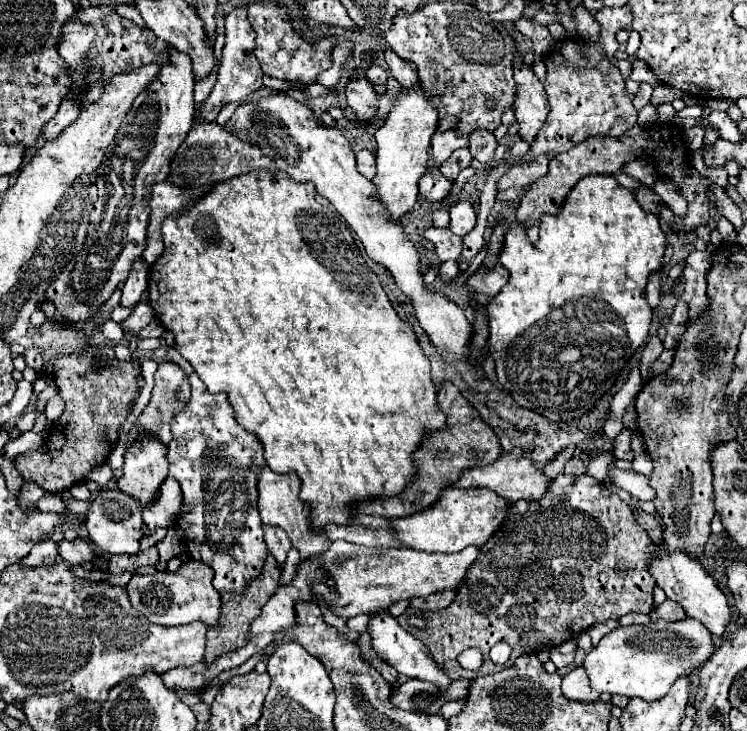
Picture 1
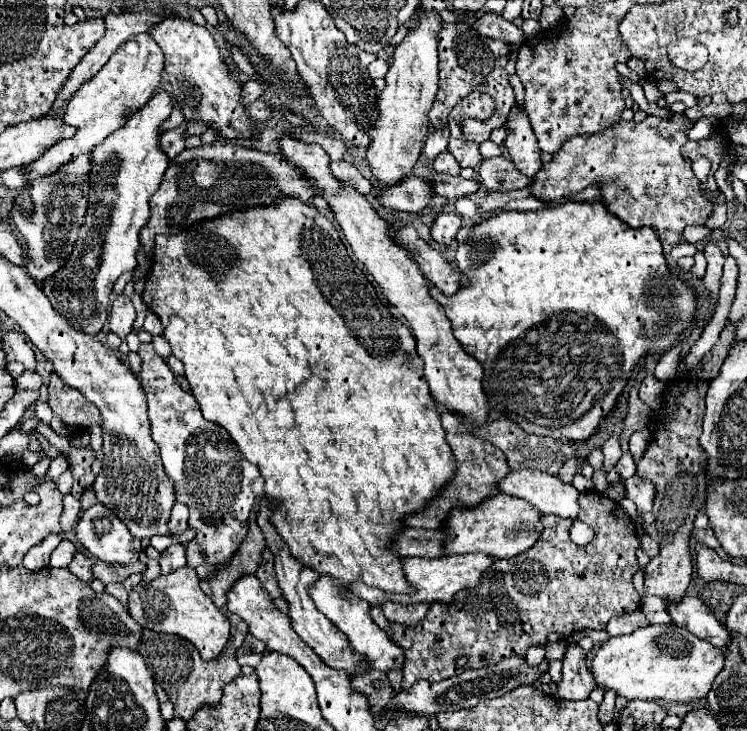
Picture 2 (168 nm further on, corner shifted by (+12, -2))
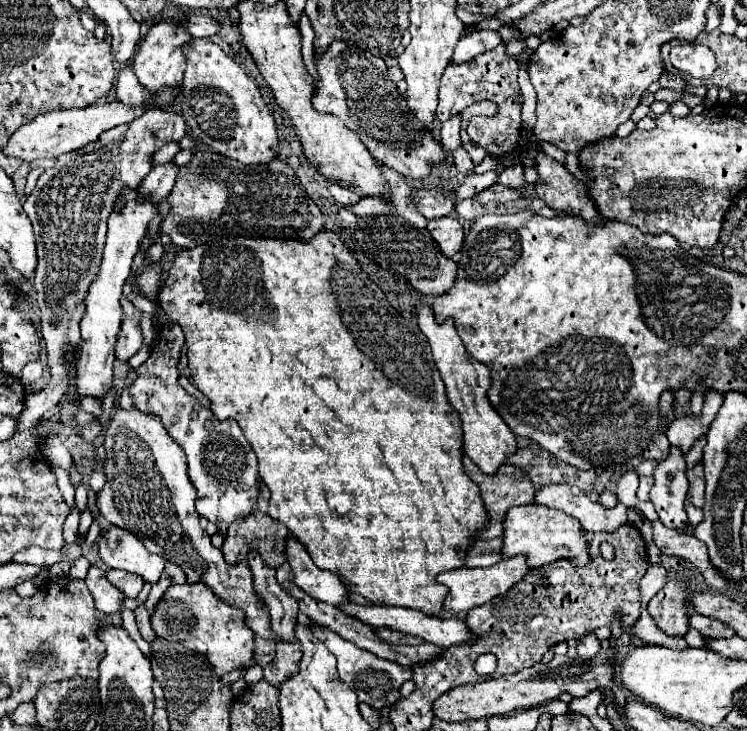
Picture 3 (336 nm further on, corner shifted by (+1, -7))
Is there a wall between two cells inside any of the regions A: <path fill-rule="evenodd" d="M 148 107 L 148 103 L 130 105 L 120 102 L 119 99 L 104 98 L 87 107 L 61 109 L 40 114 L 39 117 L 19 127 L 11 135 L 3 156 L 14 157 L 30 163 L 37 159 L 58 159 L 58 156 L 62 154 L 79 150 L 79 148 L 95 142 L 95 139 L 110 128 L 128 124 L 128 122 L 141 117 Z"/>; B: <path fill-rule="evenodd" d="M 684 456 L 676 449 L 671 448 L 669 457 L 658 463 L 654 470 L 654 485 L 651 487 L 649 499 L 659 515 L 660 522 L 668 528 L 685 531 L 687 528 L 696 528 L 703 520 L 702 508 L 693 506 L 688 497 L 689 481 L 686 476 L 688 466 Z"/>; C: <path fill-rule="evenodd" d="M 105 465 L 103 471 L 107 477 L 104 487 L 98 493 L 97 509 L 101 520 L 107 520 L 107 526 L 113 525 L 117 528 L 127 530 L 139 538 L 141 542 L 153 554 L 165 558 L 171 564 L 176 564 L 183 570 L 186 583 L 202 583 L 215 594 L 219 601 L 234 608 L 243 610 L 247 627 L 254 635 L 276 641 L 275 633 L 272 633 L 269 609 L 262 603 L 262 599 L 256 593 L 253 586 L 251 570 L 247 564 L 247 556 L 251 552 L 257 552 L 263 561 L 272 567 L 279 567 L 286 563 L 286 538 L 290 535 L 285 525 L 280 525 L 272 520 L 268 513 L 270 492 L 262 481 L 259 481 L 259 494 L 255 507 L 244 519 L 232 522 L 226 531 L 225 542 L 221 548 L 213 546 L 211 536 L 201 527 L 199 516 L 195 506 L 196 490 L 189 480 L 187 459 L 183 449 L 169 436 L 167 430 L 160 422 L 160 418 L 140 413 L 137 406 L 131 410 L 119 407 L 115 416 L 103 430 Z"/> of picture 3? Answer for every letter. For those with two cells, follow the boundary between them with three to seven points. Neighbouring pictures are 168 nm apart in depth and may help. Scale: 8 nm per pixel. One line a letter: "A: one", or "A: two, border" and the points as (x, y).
A: one
B: two, border (687, 498), (683, 505), (690, 527)
C: two, border (220, 548), (227, 562), (233, 563), (245, 559)

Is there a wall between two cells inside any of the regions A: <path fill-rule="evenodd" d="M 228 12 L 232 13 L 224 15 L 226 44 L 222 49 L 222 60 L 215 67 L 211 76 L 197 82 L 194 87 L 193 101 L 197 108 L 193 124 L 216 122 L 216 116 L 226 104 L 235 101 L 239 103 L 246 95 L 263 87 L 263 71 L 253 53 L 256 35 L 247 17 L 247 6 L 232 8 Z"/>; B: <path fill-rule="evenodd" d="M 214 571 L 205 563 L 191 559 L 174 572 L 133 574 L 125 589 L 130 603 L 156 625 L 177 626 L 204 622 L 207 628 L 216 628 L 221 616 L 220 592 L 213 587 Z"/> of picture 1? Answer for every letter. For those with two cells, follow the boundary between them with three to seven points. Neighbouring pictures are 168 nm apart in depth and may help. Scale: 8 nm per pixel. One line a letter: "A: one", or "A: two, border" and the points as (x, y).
A: two, border (218, 65), (216, 80), (209, 94), (197, 106)
B: one

